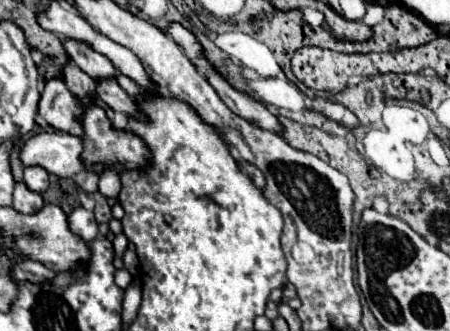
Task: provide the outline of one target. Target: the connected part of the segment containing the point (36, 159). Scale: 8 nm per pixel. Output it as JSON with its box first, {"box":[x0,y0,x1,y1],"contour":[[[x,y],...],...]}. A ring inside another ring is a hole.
{"box":[20,133,102,191],"contour":[[[40,133],[32,139],[28,139],[24,143],[24,149],[20,153],[20,159],[24,165],[40,165],[44,167],[48,173],[54,173],[58,177],[68,177],[68,179],[74,179],[84,191],[98,191],[98,179],[102,175],[102,163],[92,163],[92,165],[86,165],[82,161],[82,151],[84,151],[84,145],[82,145],[82,139],[80,137],[74,137],[70,133],[64,133],[64,135],[58,135],[58,133]]]}

